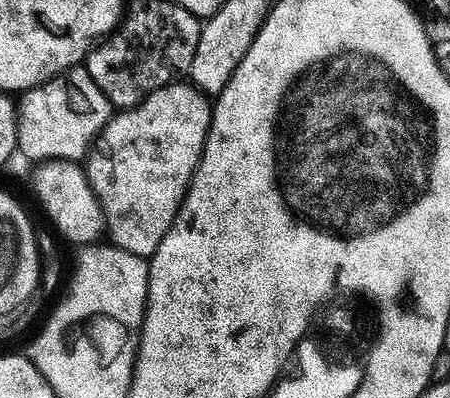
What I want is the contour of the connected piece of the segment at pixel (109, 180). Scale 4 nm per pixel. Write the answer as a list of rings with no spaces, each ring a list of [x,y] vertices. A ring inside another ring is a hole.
[[[176,81],[165,85],[161,89],[157,89],[153,93],[149,93],[137,106],[120,110],[118,113],[112,114],[111,118],[107,120],[107,124],[104,125],[102,131],[99,133],[99,138],[95,140],[89,154],[86,156],[85,170],[87,172],[87,180],[91,183],[91,188],[95,191],[95,196],[99,199],[99,204],[103,210],[105,229],[109,234],[109,239],[111,235],[110,242],[114,246],[125,249],[134,255],[149,257],[157,249],[157,245],[161,245],[165,233],[170,229],[173,221],[177,217],[179,207],[187,197],[187,189],[191,186],[191,178],[194,177],[199,159],[203,155],[203,146],[207,140],[207,131],[211,128],[212,110],[213,107],[209,102],[208,96],[204,95],[198,87],[187,81]]]

